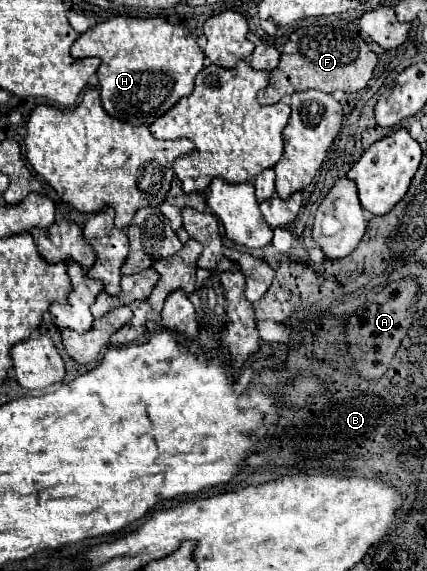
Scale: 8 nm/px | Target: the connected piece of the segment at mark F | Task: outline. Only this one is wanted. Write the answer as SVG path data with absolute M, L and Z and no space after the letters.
M310 25L294 31L288 43L282 47L282 57L278 67L270 73L270 83L260 91L260 105L274 105L284 97L290 97L296 91L306 89L322 89L324 93L334 91L358 91L364 89L372 77L376 67L376 53L370 51L366 41L350 31L326 27L326 25Z

